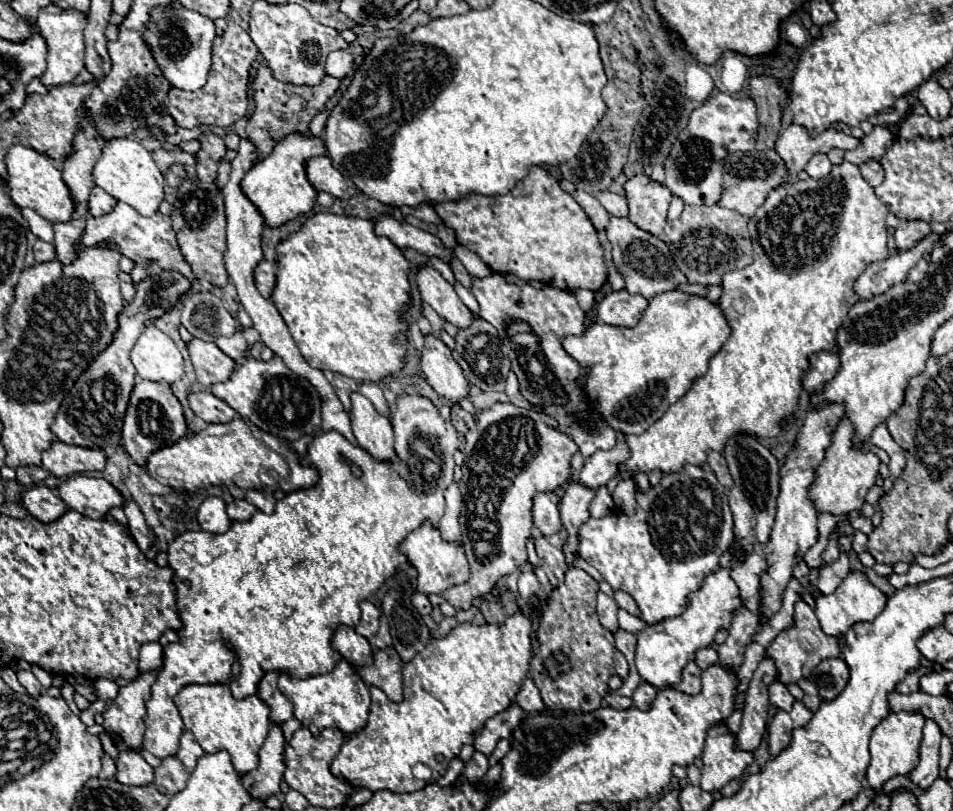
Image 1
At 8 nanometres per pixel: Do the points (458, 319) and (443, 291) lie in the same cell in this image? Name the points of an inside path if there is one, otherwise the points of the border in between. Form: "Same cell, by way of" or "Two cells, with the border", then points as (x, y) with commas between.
Same cell, by way of (452, 303)

